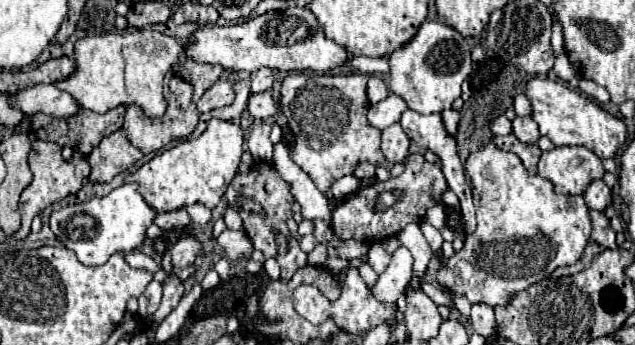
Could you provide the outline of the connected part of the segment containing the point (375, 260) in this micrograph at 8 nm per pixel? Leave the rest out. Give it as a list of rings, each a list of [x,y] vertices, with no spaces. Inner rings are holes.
[[[372,244],[368,250],[368,264],[374,268],[376,274],[382,274],[388,268],[388,252],[382,248],[382,244]]]

